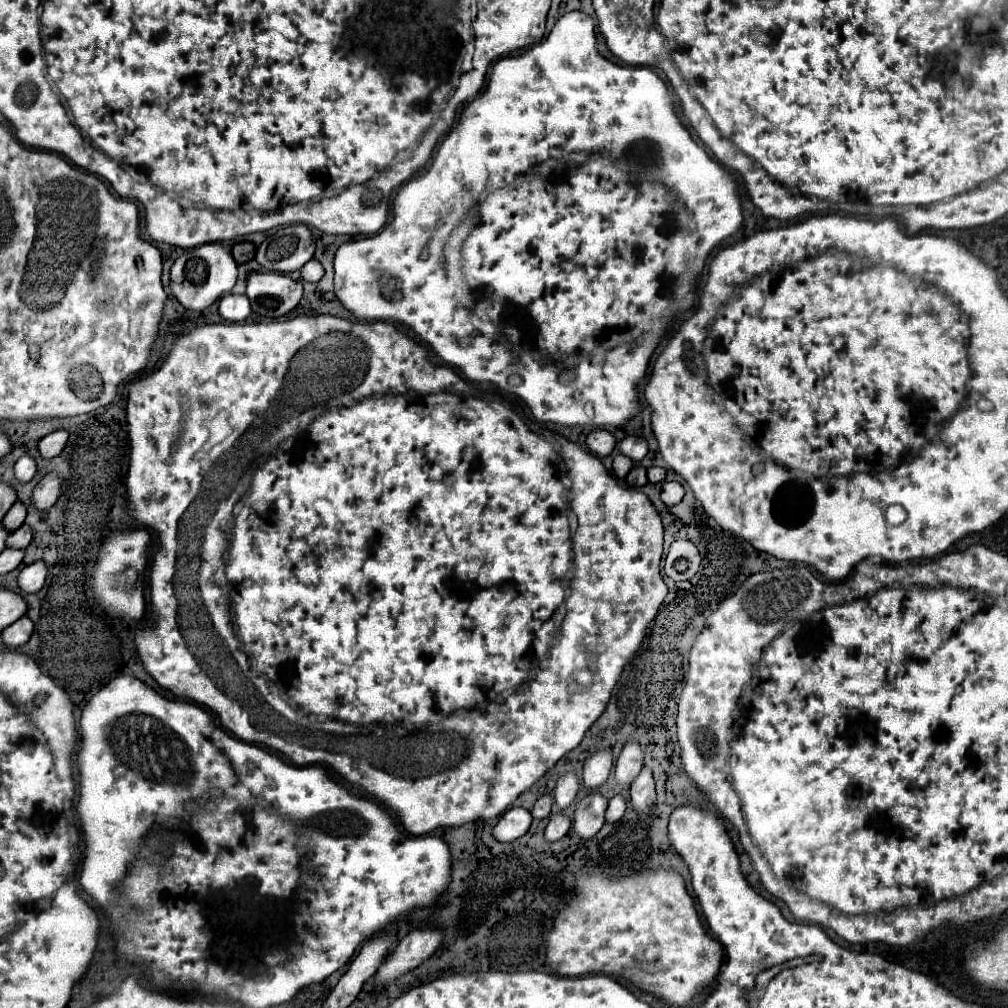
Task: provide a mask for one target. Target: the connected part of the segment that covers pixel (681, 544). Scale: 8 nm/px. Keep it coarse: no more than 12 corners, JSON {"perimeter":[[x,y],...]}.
{"perimeter":[[675,541],[663,571],[673,581],[697,573],[699,551],[691,541]]}

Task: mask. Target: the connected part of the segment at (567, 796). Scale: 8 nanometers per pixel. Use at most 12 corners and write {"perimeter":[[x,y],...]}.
{"perimeter":[[573,771],[559,777],[553,799],[567,809],[579,791]]}

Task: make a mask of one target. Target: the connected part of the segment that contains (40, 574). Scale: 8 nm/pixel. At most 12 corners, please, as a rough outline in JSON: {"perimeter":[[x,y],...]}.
{"perimeter":[[43,561],[27,565],[17,583],[23,593],[37,593],[47,577]]}

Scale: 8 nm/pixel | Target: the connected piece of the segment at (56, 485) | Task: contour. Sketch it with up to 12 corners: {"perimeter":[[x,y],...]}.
{"perimeter":[[45,475],[33,489],[31,503],[47,511],[59,497],[61,479]]}

